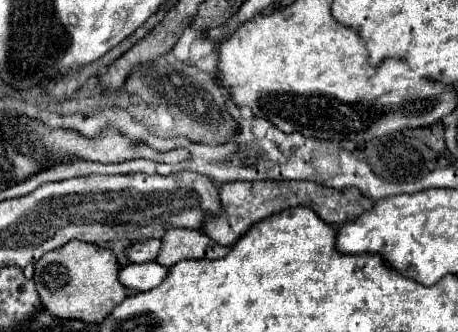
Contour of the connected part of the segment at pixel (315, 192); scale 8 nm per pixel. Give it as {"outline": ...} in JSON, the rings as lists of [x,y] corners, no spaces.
{"outline":[[[233,181],[219,187],[219,197],[223,203],[223,215],[207,217],[207,221],[203,223],[203,231],[219,245],[237,243],[255,223],[295,205],[305,205],[315,209],[317,215],[331,225],[343,225],[347,221],[353,221],[361,213],[373,207],[373,201],[369,197],[363,197],[355,187],[337,191],[337,189],[309,183],[309,181],[253,181],[253,183]]]}

